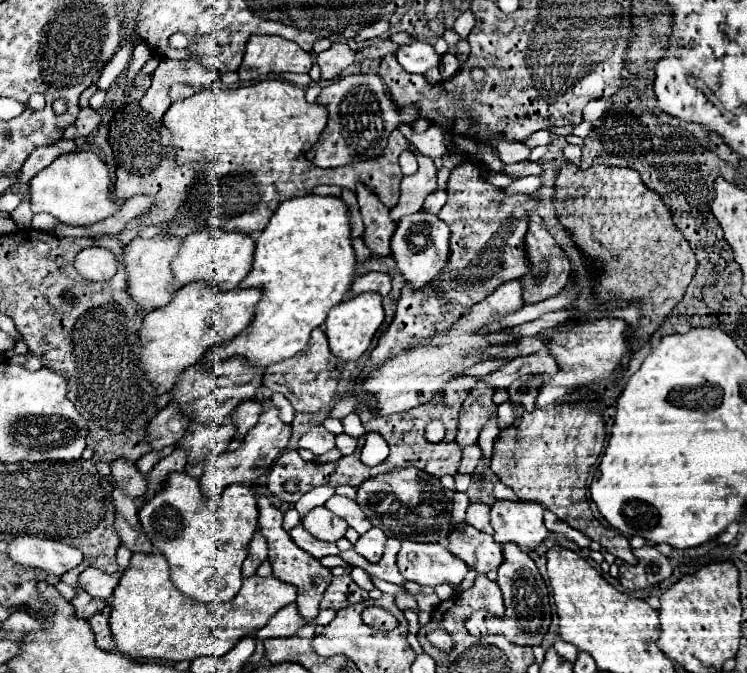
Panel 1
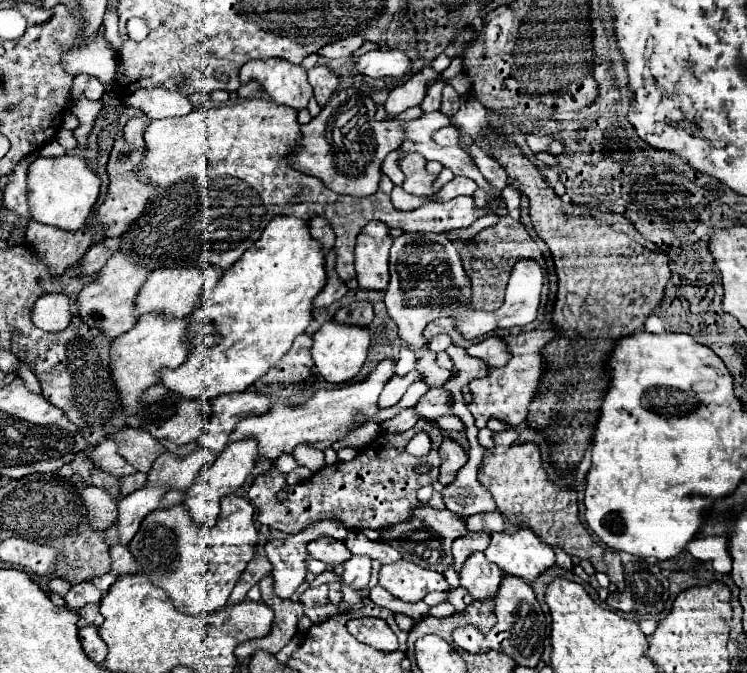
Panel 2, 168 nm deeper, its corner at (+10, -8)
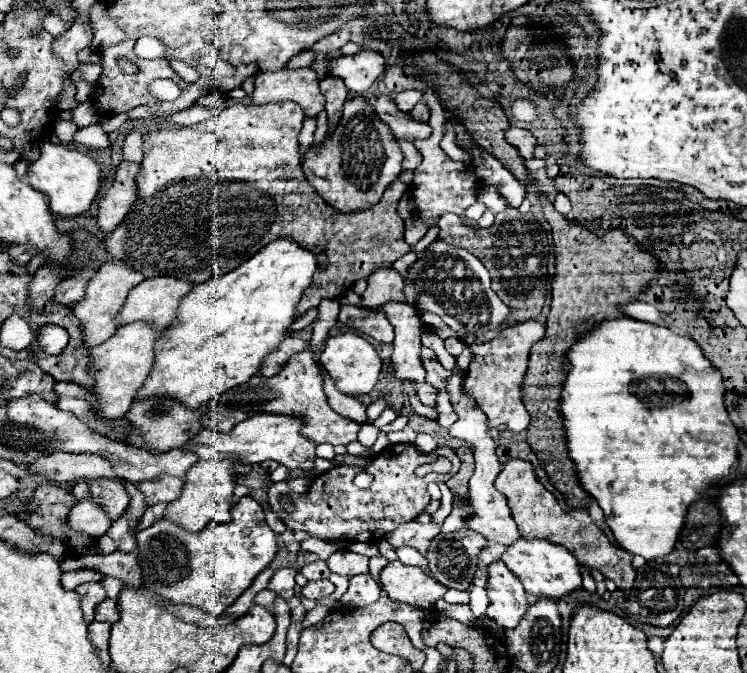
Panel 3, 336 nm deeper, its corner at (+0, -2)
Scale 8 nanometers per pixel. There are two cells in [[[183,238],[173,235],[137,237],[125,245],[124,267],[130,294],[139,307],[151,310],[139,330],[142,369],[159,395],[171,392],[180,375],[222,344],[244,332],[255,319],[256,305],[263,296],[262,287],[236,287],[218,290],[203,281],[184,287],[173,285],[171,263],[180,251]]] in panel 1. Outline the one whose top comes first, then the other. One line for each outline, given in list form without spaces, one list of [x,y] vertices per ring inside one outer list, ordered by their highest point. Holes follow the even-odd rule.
[[[155,235],[153,238],[137,237],[125,245],[124,267],[127,272],[127,281],[130,294],[139,307],[156,310],[171,302],[176,291],[173,285],[171,263],[180,251],[183,238],[173,235]]]
[[[203,281],[180,287],[166,306],[151,310],[139,330],[142,369],[159,395],[171,392],[180,375],[222,344],[244,332],[255,319],[256,305],[263,296],[262,287],[236,287],[218,290]]]

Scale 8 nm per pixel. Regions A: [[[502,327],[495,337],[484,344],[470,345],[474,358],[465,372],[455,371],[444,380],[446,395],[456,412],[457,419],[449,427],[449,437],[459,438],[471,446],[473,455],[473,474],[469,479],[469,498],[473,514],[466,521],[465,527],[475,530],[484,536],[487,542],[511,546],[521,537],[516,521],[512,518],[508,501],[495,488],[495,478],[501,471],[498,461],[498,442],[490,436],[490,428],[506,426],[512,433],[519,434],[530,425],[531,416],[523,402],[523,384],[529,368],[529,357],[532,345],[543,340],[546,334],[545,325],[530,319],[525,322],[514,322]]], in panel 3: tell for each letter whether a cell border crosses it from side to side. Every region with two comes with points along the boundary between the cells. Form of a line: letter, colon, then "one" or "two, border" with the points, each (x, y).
A: two, border (463, 372), (463, 387), (473, 397), (491, 427)

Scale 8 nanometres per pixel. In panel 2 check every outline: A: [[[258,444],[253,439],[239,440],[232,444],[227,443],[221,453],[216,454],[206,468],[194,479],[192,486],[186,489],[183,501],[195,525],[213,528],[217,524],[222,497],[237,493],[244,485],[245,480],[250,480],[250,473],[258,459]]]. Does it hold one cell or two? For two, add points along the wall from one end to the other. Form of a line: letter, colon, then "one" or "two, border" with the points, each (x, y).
A: one

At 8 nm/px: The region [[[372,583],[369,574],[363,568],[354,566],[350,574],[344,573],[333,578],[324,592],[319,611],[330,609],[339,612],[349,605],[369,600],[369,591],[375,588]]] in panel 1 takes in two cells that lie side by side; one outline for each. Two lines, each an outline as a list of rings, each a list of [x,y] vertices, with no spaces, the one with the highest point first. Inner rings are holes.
[[[354,566],[349,575],[356,584],[360,585],[360,588],[364,588],[366,591],[371,591],[375,588],[369,574],[365,572],[363,568]]]
[[[342,574],[333,578],[326,588],[324,597],[319,604],[319,611],[330,609],[339,612],[349,605],[369,600],[369,591],[360,588],[349,574]]]

